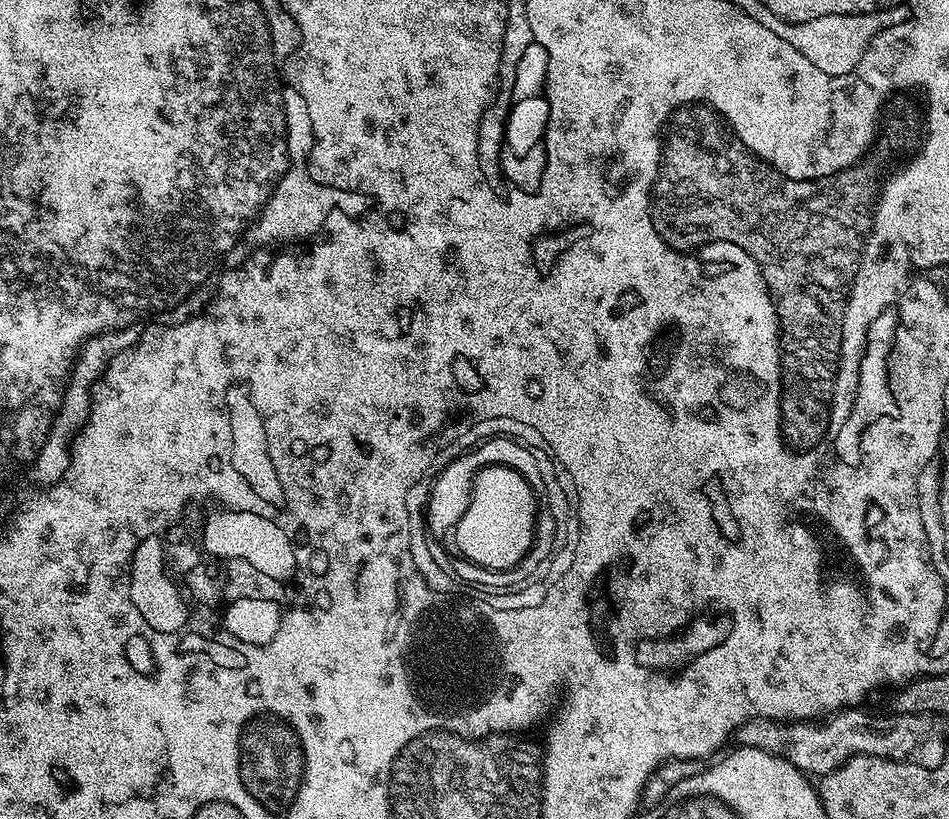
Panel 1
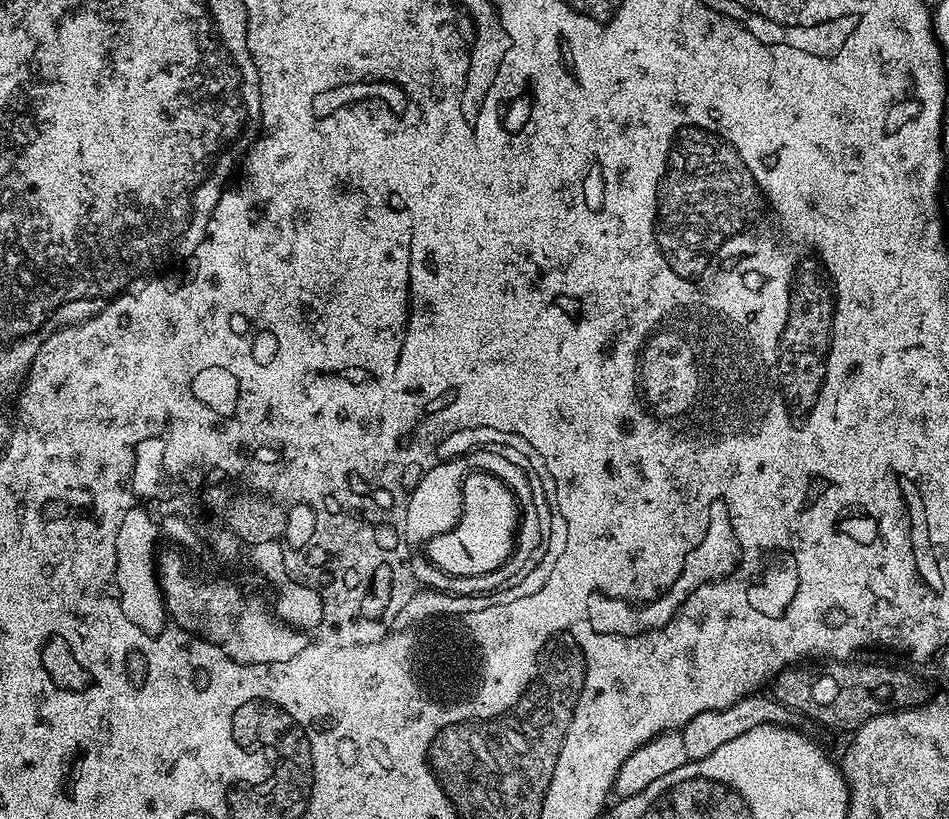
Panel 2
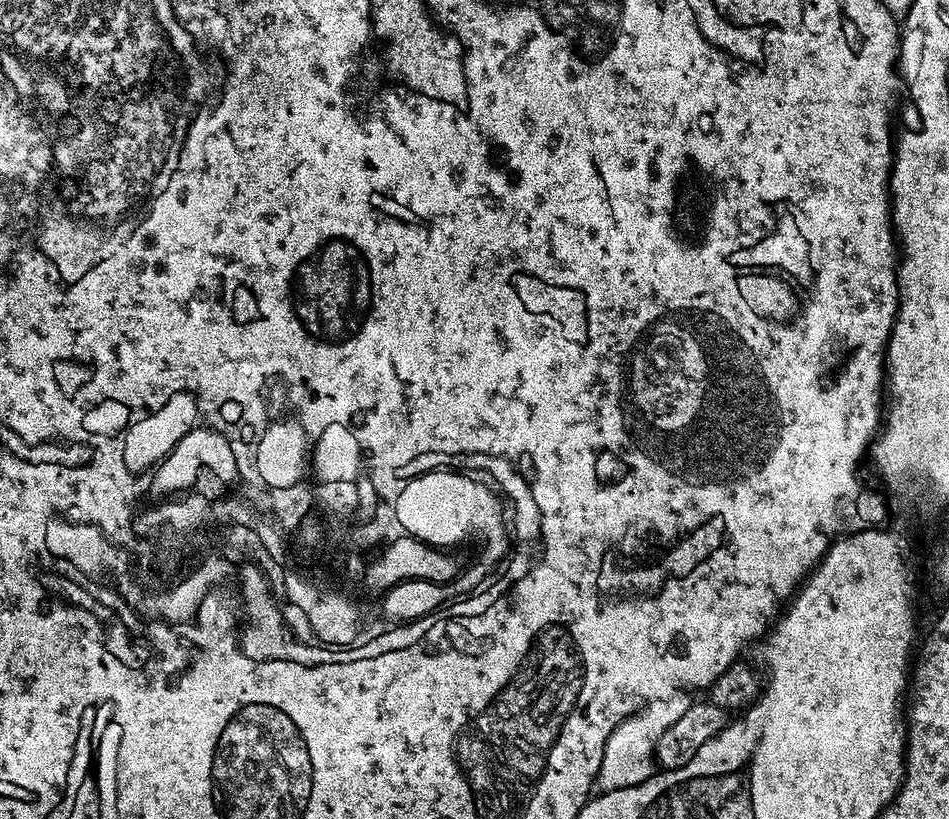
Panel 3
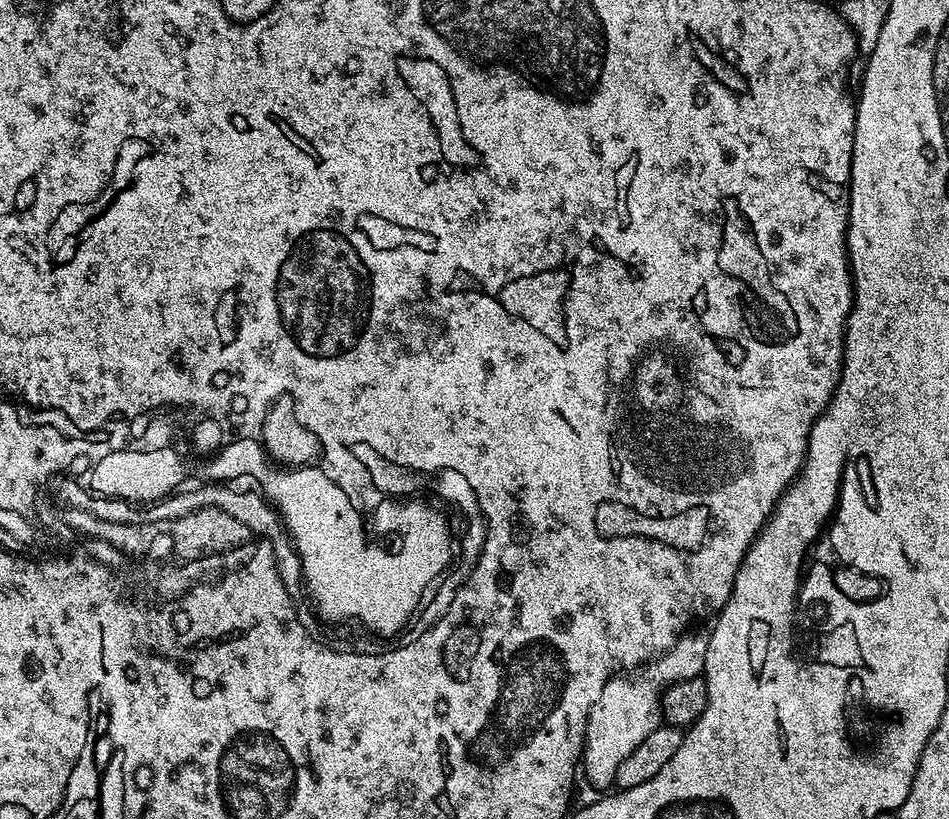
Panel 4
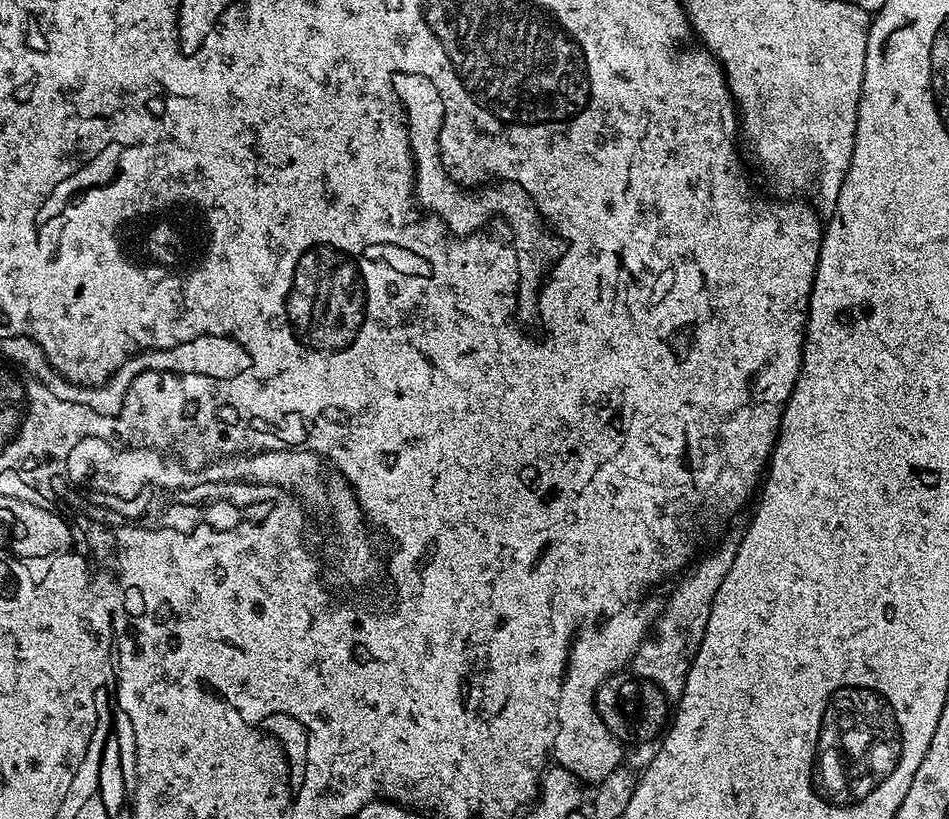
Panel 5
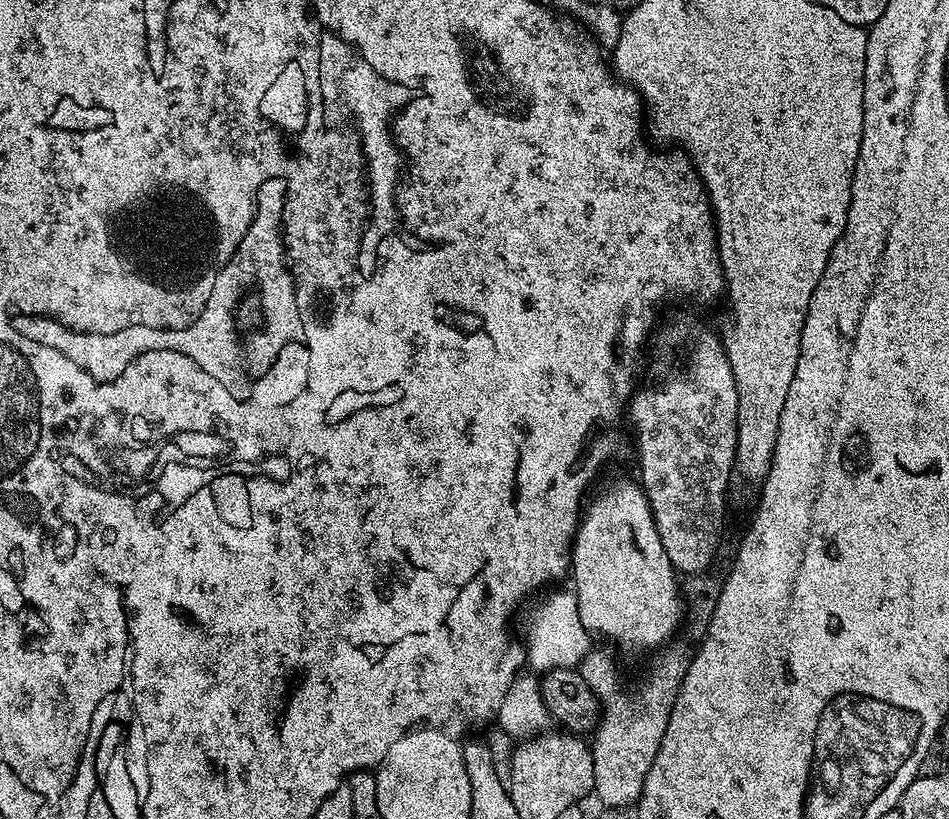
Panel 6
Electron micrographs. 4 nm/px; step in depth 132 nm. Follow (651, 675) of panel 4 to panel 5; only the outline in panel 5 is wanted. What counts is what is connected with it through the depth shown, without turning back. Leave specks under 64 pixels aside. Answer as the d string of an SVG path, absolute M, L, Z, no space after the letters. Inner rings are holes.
M659 599L643 604L639 605L641 608L637 612L632 609L635 607L625 606L603 622L585 627L573 639L568 654L568 666L564 670L564 681L560 684L560 698L556 701L550 756L559 767L570 770L586 784L604 781L607 775L625 763L625 745L608 729L598 714L596 691L605 678L615 676L631 665L636 647L644 641L649 631L650 621L660 615L662 604Z

